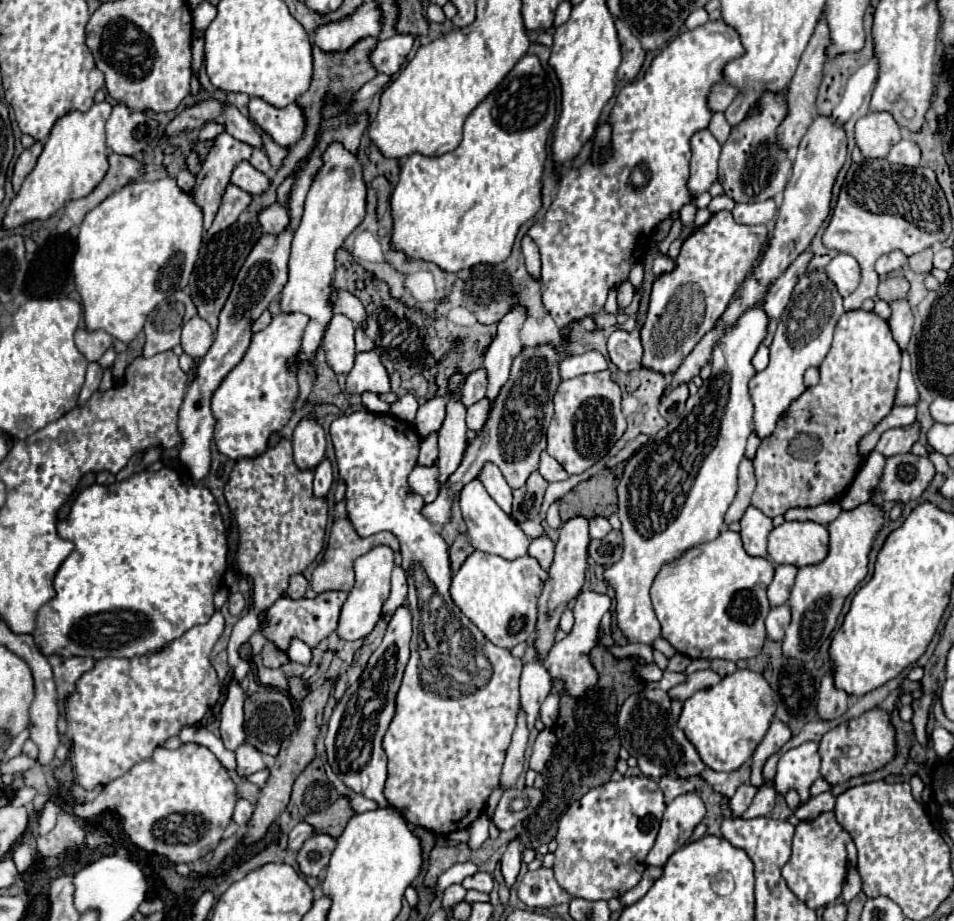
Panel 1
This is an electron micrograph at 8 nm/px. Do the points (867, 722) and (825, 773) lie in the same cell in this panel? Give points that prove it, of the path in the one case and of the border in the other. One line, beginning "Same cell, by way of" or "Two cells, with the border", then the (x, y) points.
Same cell, by way of (854, 737), (836, 740)

